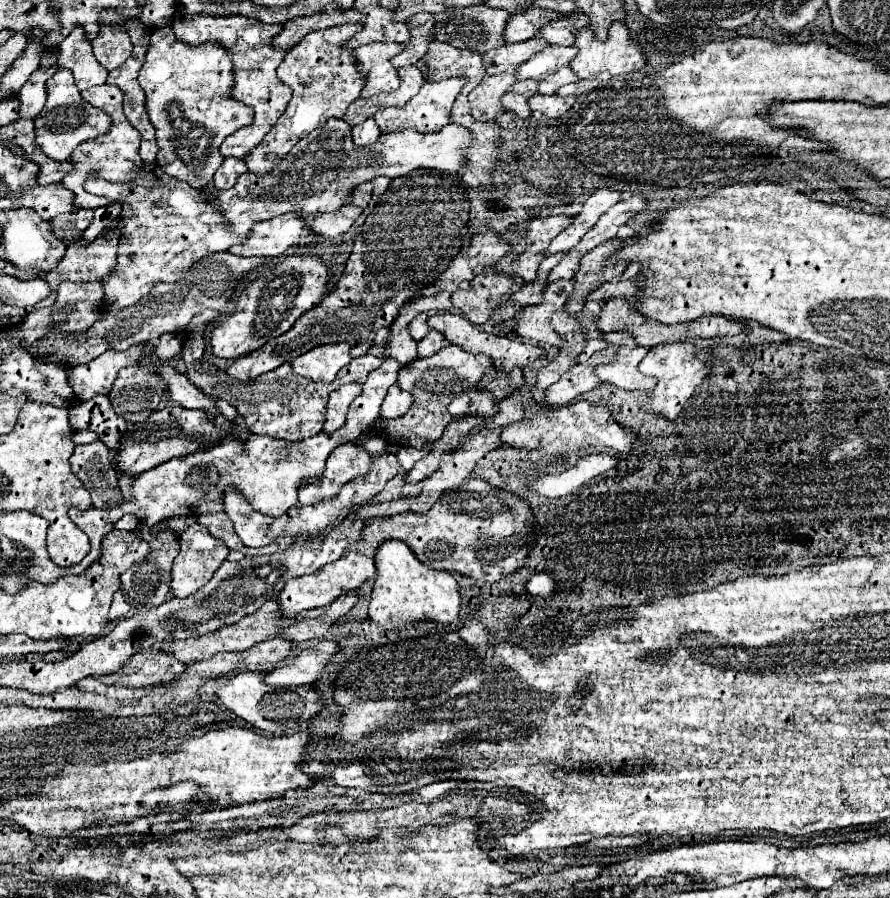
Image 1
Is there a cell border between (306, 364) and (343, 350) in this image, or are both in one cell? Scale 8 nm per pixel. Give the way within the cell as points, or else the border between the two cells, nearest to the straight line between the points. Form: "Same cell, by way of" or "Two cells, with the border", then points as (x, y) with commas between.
Same cell, by way of (324, 359)

